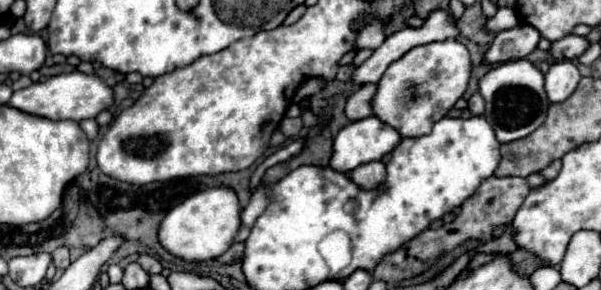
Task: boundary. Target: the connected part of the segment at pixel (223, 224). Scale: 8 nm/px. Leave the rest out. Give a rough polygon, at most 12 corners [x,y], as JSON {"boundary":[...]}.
{"boundary":[[233,188],[189,196],[159,242],[189,262],[229,250],[241,226]]}

